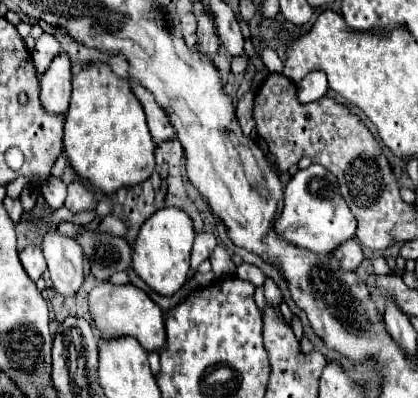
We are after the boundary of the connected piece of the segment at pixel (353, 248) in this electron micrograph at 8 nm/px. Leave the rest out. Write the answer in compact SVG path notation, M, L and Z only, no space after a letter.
M351 238L333 252L333 258L339 262L339 266L343 266L343 270L355 270L365 256L363 256L361 244Z

